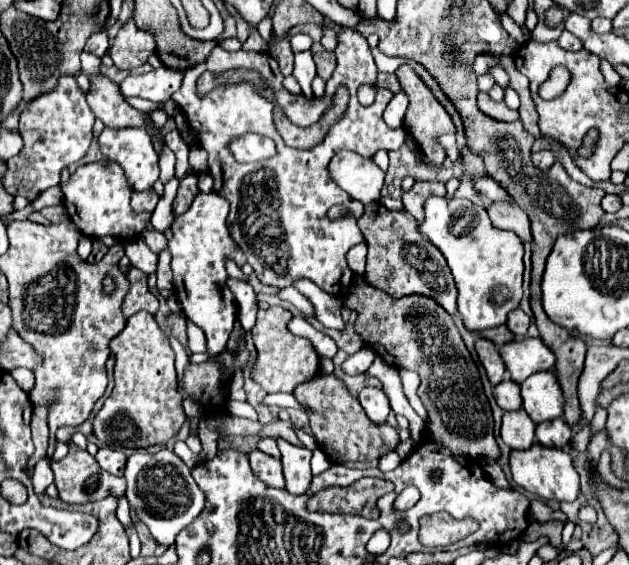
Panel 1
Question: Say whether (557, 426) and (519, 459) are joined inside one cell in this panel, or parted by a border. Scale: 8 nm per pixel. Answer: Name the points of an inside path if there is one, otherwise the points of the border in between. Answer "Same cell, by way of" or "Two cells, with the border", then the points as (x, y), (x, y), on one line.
Two cells, with the border (535, 441), (538, 441), (540, 444), (543, 444), (547, 447), (568, 450)

